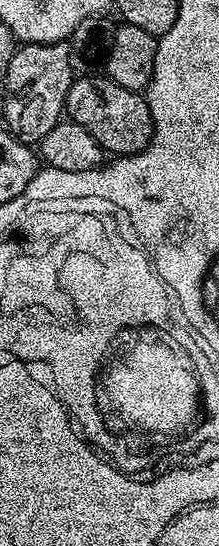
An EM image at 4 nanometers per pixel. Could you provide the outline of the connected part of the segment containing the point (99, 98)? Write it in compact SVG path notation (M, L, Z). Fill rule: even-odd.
M78 76L70 85L66 97L65 113L69 121L80 124L102 145L110 156L135 154L144 149L154 135L154 125L145 97L137 90L120 88L111 78L105 76Z

